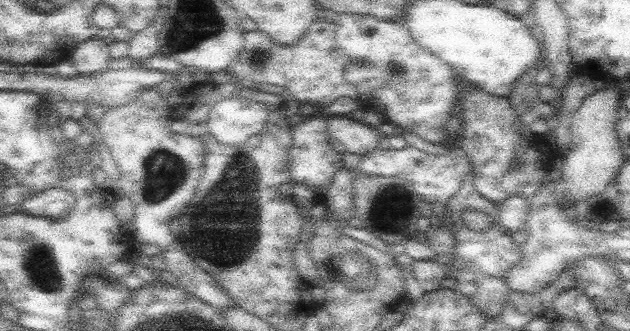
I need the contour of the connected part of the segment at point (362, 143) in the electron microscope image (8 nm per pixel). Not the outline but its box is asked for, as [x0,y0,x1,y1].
[328,114,385,156]

